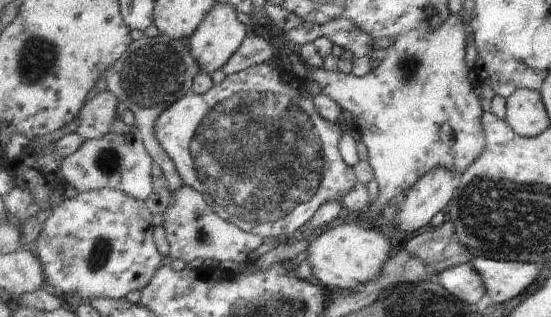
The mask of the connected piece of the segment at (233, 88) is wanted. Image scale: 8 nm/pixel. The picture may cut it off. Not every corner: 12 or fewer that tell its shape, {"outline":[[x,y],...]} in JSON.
{"outline":[[277,62],[192,91],[156,139],[267,240],[358,183]]}

